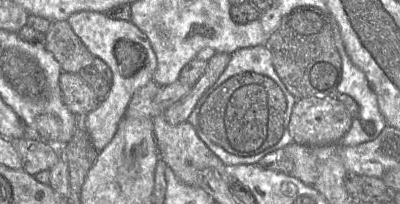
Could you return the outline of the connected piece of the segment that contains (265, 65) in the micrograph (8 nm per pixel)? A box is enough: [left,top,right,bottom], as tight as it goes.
[217,45,297,129]

